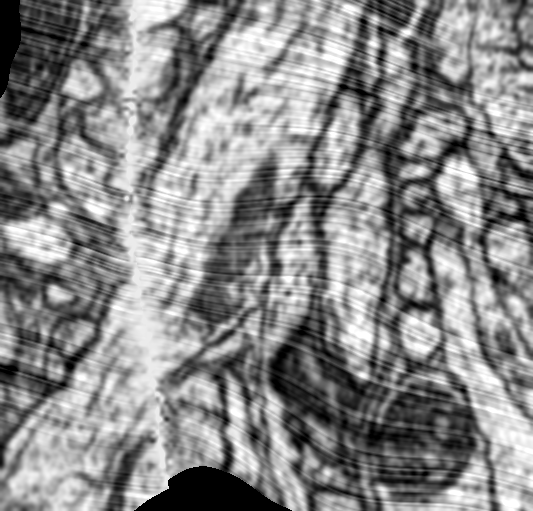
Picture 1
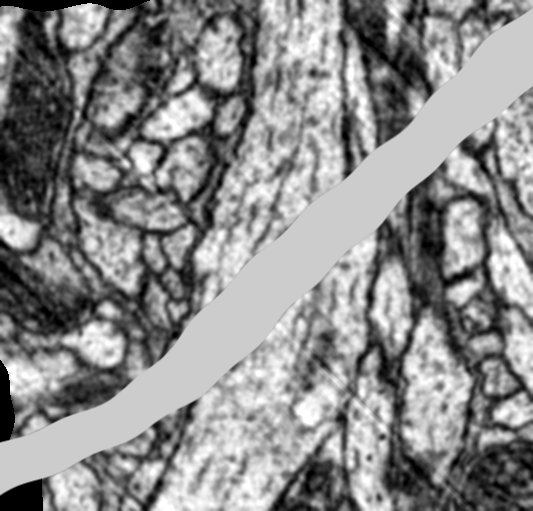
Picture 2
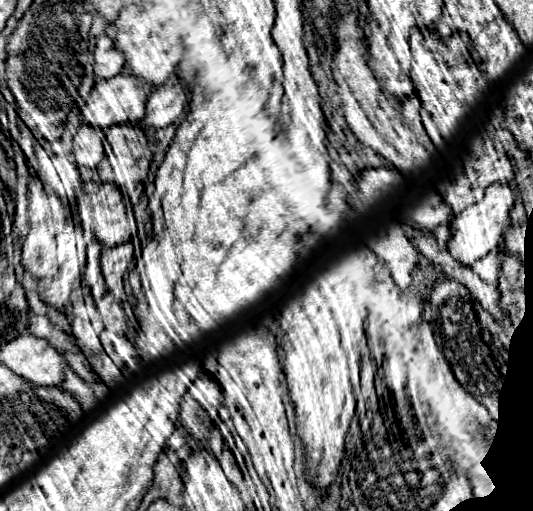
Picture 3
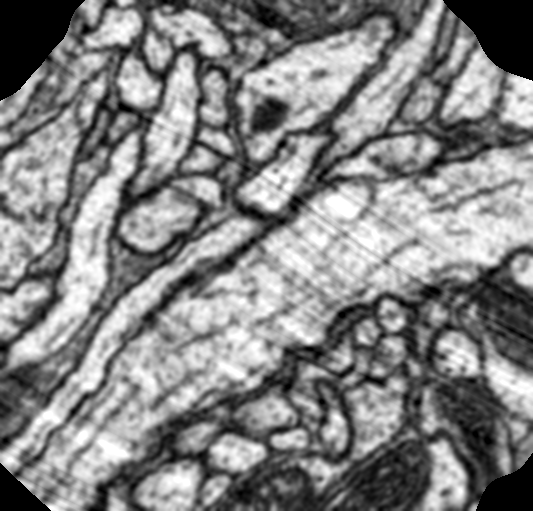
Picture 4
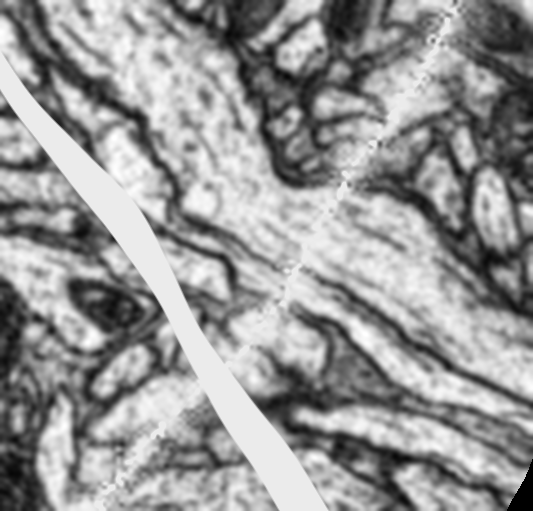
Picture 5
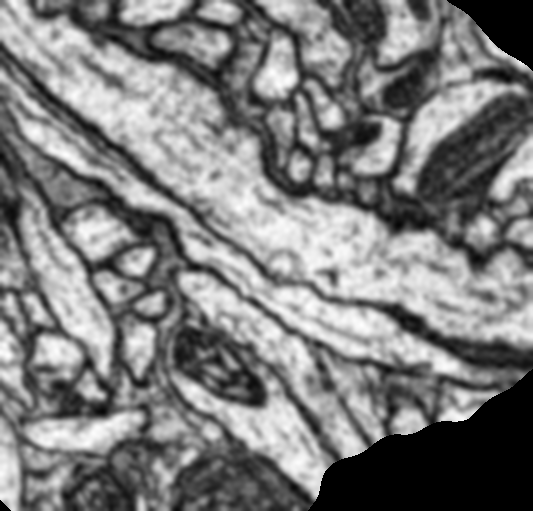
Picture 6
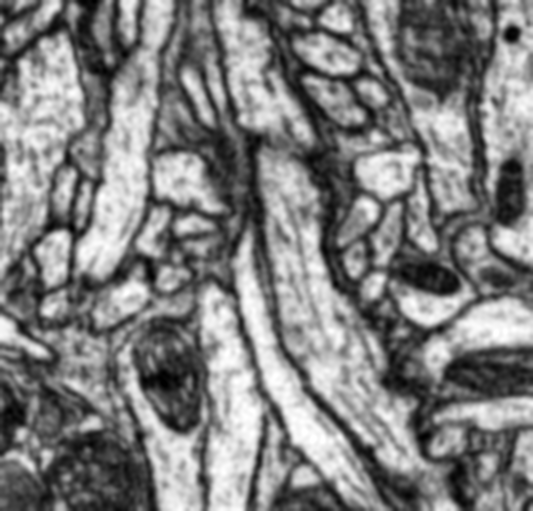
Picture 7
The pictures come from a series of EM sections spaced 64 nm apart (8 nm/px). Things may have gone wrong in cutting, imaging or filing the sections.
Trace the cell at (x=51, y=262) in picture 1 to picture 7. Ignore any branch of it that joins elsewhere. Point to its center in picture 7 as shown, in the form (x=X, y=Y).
(x=427, y=292)

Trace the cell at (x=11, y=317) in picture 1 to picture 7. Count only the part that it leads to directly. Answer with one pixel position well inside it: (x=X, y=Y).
(x=532, y=462)

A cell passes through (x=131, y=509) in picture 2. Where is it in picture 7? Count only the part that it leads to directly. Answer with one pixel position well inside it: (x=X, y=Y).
(x=487, y=462)

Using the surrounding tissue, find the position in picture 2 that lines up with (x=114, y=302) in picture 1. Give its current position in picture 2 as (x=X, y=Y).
(x=183, y=430)

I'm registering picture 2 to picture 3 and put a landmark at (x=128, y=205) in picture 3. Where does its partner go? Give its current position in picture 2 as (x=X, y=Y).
(x=191, y=200)

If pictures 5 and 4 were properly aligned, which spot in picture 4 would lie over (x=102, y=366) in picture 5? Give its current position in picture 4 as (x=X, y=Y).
(x=223, y=87)

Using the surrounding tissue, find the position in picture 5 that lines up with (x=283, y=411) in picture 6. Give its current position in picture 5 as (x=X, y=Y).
(x=44, y=256)

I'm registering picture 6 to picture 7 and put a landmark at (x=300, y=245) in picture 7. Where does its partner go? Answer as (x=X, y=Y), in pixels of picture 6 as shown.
(x=245, y=202)

